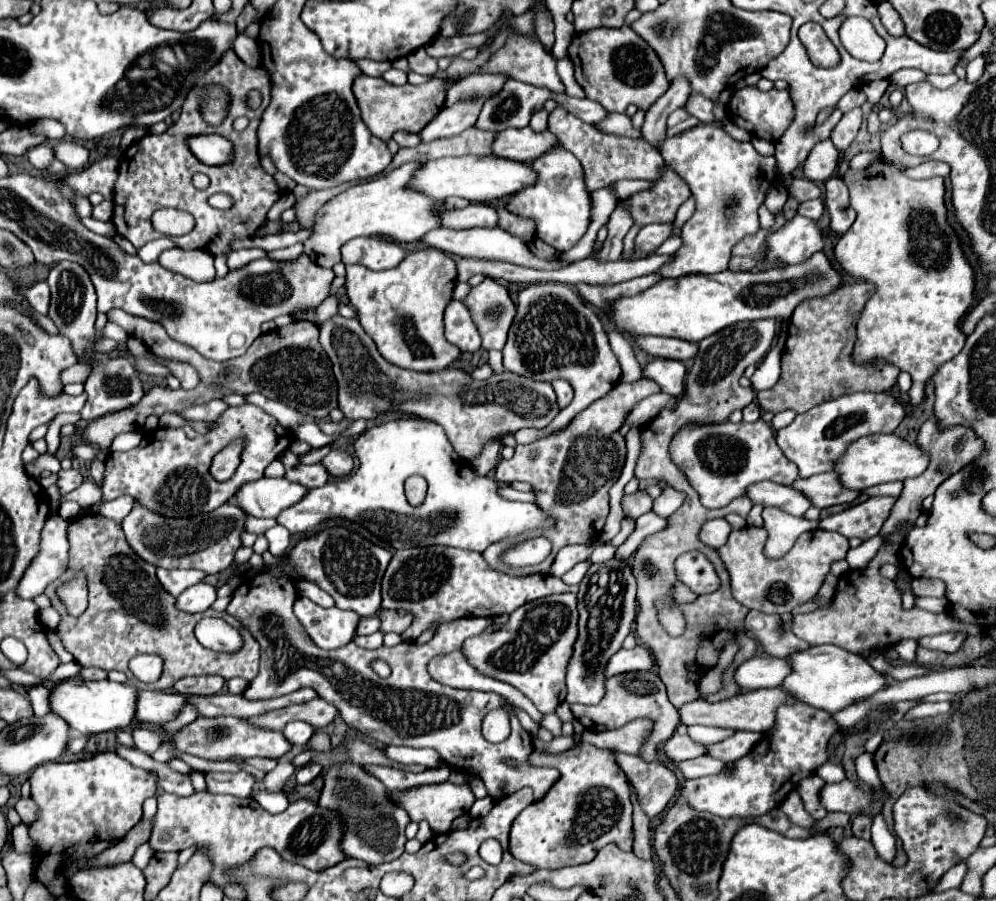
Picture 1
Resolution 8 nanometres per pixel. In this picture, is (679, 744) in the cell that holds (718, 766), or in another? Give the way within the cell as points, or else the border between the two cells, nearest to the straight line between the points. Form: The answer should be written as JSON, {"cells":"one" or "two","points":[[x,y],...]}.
{"cells":"two","points":[[678,765],[680,762],[688,761],[689,759],[696,759],[697,757],[708,754]]}

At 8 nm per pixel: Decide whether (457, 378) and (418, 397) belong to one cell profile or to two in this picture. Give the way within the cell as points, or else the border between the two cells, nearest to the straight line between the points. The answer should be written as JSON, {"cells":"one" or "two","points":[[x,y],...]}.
{"cells":"one","points":[[440,389]]}

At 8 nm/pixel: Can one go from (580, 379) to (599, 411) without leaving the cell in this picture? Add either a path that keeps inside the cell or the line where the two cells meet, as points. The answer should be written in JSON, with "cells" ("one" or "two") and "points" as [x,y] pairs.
{"cells":"two","points":[[526,444],[538,441],[543,436],[548,436],[566,427],[575,415],[584,411],[591,403],[610,393],[613,387],[620,382]]}

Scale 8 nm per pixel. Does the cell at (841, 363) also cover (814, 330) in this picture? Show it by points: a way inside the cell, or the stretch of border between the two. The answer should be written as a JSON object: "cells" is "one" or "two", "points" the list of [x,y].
{"cells":"one","points":[[834,366]]}

